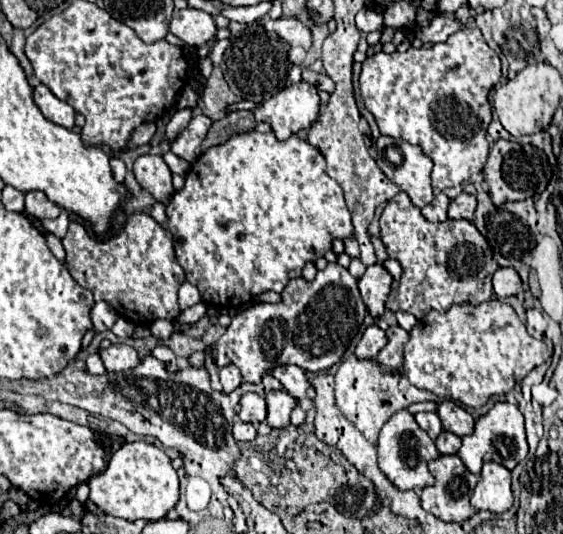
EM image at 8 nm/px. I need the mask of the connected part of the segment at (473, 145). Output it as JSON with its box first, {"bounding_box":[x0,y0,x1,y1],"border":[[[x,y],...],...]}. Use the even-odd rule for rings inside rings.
{"bounding_box":[359,25,501,189],"border":[[[463,25],[463,29],[453,33],[447,41],[437,43],[429,49],[411,47],[405,53],[379,51],[367,57],[363,61],[359,89],[365,107],[375,117],[381,133],[409,141],[411,145],[419,145],[435,165],[431,173],[433,187],[445,189],[461,185],[471,177],[471,173],[481,171],[487,161],[489,143],[485,135],[491,123],[489,91],[499,79],[501,79],[501,61],[497,53],[485,43],[477,27]]]}

